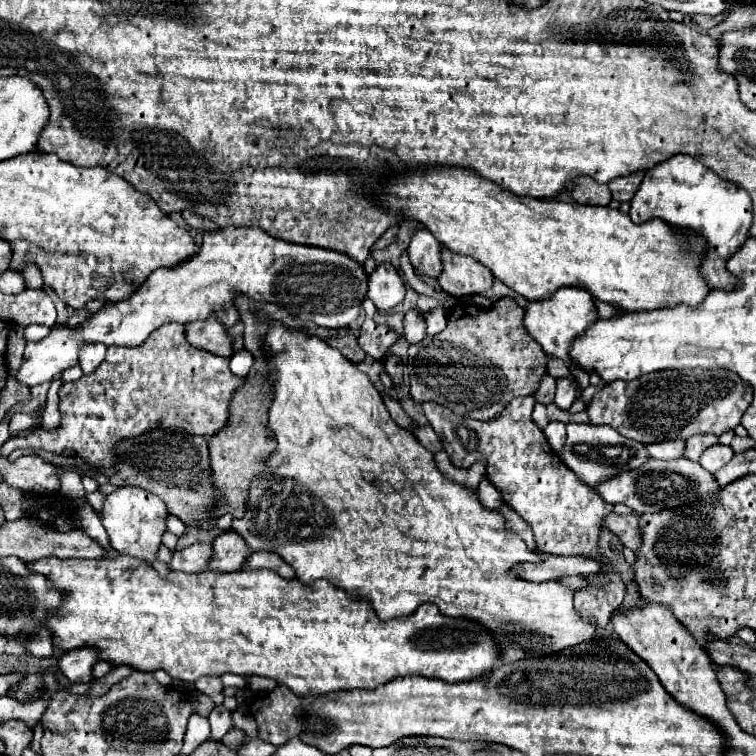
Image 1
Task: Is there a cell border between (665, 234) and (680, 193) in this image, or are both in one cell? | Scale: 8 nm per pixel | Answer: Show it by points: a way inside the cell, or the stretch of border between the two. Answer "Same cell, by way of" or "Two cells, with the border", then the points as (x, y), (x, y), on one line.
Two cells, with the border (630, 217), (634, 224), (643, 224), (648, 220), (661, 218), (676, 228), (693, 230), (706, 238), (706, 240)

